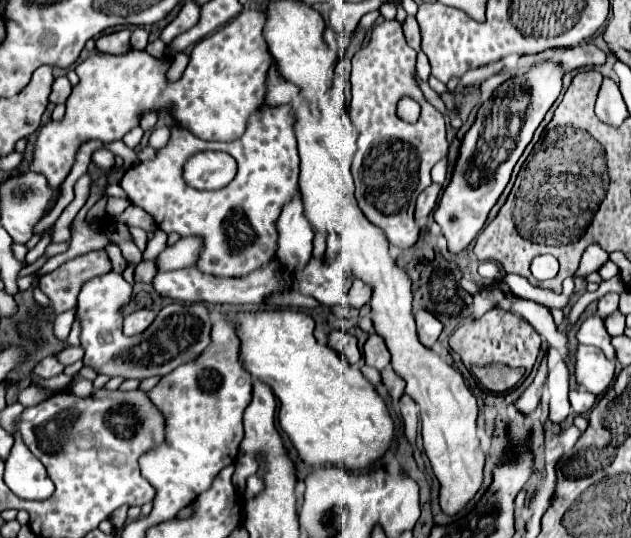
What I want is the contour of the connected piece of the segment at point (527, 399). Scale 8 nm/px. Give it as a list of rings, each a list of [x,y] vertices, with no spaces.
[[[542,361],[542,365],[540,365],[540,369],[538,369],[538,375],[536,375],[536,379],[534,379],[534,383],[522,393],[522,397],[516,401],[516,407],[518,407],[518,411],[522,411],[522,413],[526,413],[526,415],[530,415],[534,409],[536,409],[536,405],[538,405],[538,397],[536,397],[536,391],[544,385],[544,381],[546,381],[546,375],[548,375],[548,369],[546,369],[546,361]]]

